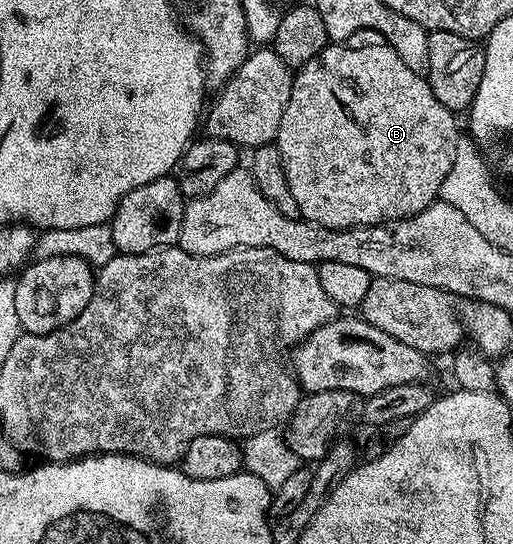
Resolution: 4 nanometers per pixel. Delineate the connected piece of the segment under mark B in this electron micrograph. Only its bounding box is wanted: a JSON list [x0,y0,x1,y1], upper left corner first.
[273,43,461,229]

